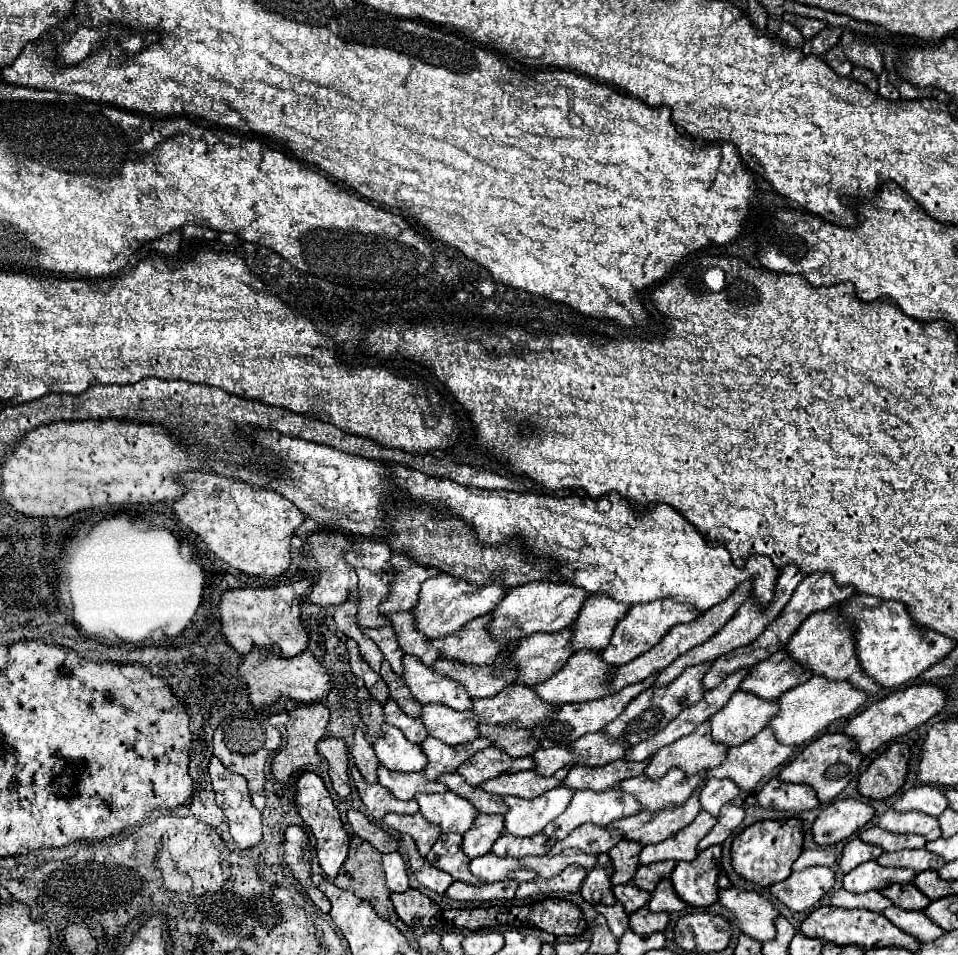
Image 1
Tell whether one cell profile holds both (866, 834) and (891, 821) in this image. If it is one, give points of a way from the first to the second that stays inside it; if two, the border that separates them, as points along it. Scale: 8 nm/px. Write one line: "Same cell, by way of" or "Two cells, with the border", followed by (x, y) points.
Two cells, with the border (875, 824), (879, 828), (887, 830), (887, 832), (892, 832), (893, 834), (918, 834), (924, 836), (928, 841)

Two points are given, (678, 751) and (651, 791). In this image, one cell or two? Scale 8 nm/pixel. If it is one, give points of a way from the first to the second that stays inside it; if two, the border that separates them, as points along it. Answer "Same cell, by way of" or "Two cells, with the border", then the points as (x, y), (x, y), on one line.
Two cells, with the border (643, 773), (649, 780), (655, 781), (665, 776), (673, 768), (678, 768), (681, 772), (684, 772), (687, 778), (706, 771)

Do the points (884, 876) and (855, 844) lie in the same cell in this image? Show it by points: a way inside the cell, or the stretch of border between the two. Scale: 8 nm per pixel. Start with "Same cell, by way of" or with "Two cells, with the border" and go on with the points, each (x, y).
Two cells, with the border (845, 874), (854, 870), (863, 862), (876, 861)

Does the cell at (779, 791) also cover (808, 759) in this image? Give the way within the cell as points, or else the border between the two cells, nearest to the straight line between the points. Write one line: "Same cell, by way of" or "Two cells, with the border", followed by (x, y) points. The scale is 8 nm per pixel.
Two cells, with the border (776, 777), (789, 784), (801, 783), (805, 784), (806, 787), (811, 787), (815, 791), (817, 800), (819, 800), (821, 805)

